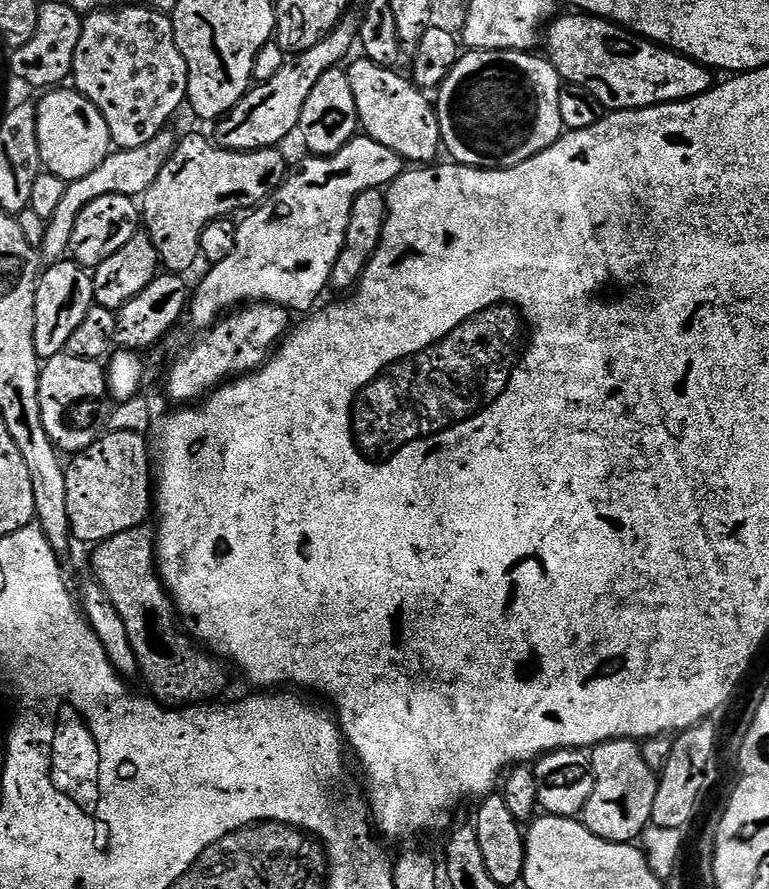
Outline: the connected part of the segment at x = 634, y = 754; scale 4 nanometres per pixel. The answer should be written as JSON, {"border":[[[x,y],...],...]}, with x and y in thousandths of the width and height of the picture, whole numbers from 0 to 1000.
{"border":[[[789,832],[769,843],[767,849],[775,879],[772,893],[767,893],[767,902],[762,902],[757,915],[758,927],[778,943],[800,949],[831,946],[848,927],[850,893],[856,893],[858,883],[856,870],[840,862],[840,853],[826,832]]]}

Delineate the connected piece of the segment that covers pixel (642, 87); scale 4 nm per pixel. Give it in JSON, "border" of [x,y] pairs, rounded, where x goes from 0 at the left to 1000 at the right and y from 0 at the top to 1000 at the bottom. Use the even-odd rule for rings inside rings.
{"border":[[[730,17],[711,28],[711,66],[718,69],[727,81],[730,91],[762,97],[762,101],[767,101],[767,106],[772,106],[772,110],[783,115],[787,124],[818,126],[826,121],[849,121],[853,117],[879,117],[884,112],[900,112],[927,99],[927,82],[906,67],[899,67],[886,58],[875,58],[862,49],[850,49],[815,31],[808,31],[805,27],[797,27],[795,22],[784,22],[780,18],[744,17],[749,18]]]}

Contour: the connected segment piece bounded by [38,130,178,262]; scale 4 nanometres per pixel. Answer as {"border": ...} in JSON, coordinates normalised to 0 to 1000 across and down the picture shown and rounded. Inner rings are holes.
{"border":[[[215,146],[205,151],[205,155],[195,155],[195,160],[190,160],[190,164],[179,164],[179,169],[157,166],[142,170],[133,187],[117,191],[117,196],[112,196],[112,200],[92,204],[70,245],[62,247],[60,268],[49,280],[51,287],[62,295],[85,291],[91,277],[91,268],[96,263],[96,250],[101,250],[101,241],[107,241],[107,236],[112,236],[112,232],[117,232],[117,227],[122,227],[122,223],[133,223],[138,218],[150,216],[173,223],[186,222],[187,216],[195,214],[195,209],[200,209],[200,200],[205,200],[205,196],[211,196],[211,187],[216,187],[216,182],[221,182],[221,178],[229,172],[230,161],[231,153],[228,153],[224,146]]]}

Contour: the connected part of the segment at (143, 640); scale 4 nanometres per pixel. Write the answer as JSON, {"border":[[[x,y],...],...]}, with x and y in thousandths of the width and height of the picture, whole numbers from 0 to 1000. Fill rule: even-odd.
{"border":[[[192,592],[170,594],[134,612],[124,613],[118,621],[121,649],[129,654],[143,677],[148,679],[153,693],[159,695],[169,727],[178,740],[183,764],[187,763],[196,773],[192,775],[194,780],[216,794],[250,794],[256,790],[270,790],[281,785],[296,769],[298,748],[287,739],[272,736],[254,719],[242,714],[231,696],[228,678],[213,660],[213,654],[208,651],[203,629],[203,598],[192,595]]]}

